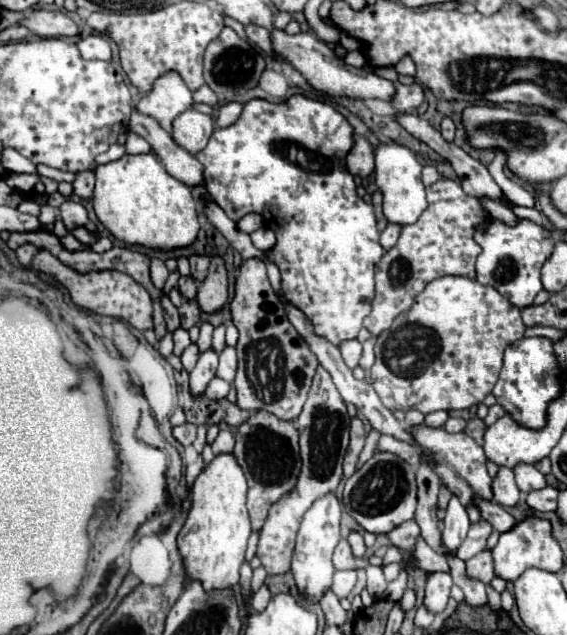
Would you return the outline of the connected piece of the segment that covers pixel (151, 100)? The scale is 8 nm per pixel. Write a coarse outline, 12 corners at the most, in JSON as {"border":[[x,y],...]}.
{"border":[[171,71],[155,81],[135,109],[167,133],[193,105],[193,93]]}

